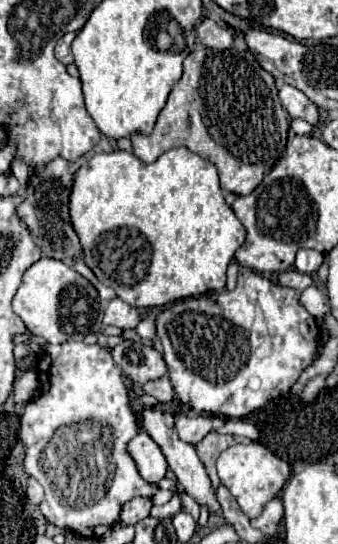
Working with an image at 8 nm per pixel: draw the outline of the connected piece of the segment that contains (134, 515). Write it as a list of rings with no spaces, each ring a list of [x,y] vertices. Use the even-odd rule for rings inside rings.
[[[133,498],[131,502],[127,502],[127,506],[123,506],[123,514],[119,516],[119,524],[121,524],[121,526],[137,524],[139,520],[147,518],[149,510],[151,510],[151,500]]]

